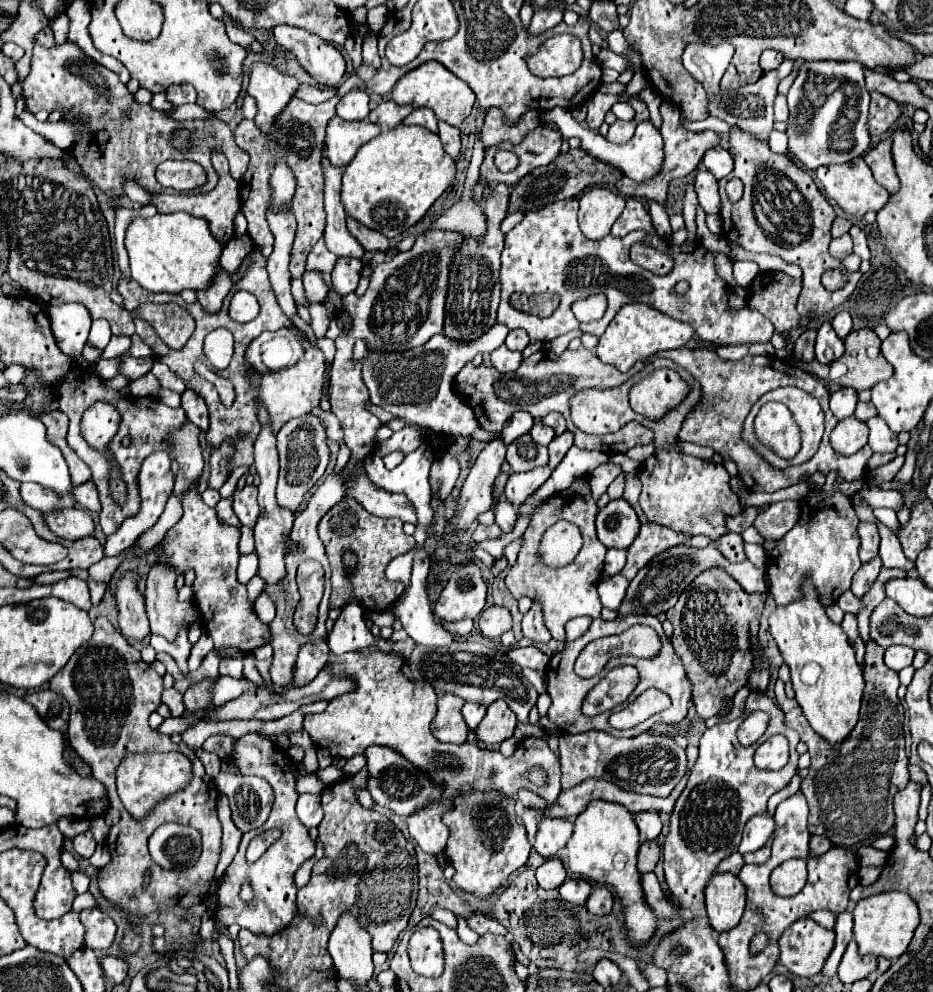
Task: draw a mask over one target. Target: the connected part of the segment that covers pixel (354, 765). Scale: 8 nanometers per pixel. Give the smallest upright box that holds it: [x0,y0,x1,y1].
[343,754,366,775]

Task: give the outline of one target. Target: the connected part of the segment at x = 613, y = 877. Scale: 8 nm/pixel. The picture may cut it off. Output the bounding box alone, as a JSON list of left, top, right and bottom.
[567,801,657,947]

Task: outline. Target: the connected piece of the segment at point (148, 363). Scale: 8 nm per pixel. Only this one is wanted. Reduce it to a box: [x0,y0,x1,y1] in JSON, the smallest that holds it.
[119,353,153,381]

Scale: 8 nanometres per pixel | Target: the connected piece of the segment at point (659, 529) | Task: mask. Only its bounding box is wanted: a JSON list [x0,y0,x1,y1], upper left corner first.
[621,523,691,581]

